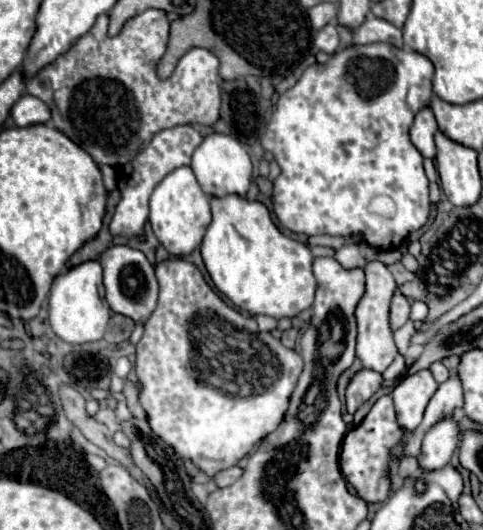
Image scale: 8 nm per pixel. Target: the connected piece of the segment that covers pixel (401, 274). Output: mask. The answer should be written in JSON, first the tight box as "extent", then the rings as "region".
{"extent":[389,262,415,287],"region":[[[400,262],[389,265],[389,266],[393,266],[392,272],[395,273],[395,280],[396,280],[398,287],[400,287],[401,285],[403,285],[404,283],[406,283],[408,281],[411,281],[411,279],[413,279],[413,277],[415,277],[414,274],[405,270],[405,268],[402,268],[403,265],[401,265]]]}

